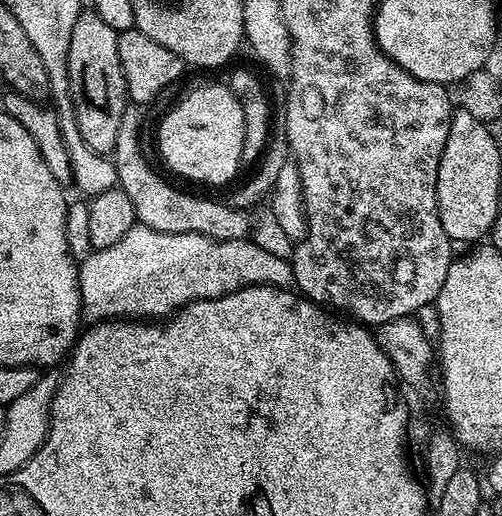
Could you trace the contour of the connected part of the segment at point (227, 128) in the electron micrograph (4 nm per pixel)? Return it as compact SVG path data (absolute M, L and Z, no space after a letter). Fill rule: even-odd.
M228 86L197 87L165 115L157 131L157 147L177 175L197 183L229 183L243 167L243 109Z

